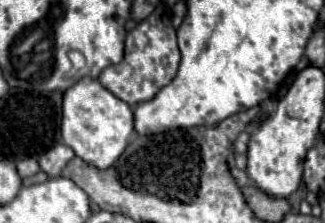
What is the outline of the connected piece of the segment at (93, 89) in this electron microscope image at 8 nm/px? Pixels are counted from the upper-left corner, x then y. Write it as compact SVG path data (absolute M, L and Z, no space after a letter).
M83 77L63 95L63 143L75 151L85 163L97 169L109 169L125 151L133 127L133 109L109 93L97 79Z

